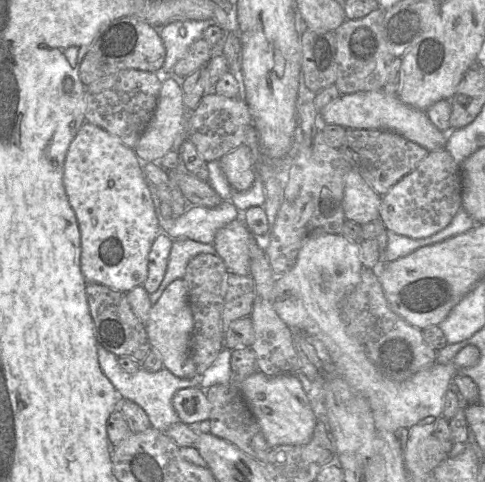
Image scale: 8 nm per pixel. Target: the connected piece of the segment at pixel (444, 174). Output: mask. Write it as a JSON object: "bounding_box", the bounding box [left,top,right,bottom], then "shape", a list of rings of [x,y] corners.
{"bounding_box":[379,148,461,239],"shape":[[[444,148],[429,152],[412,172],[400,179],[382,196],[379,219],[387,231],[420,239],[448,226],[461,208],[461,167]]]}

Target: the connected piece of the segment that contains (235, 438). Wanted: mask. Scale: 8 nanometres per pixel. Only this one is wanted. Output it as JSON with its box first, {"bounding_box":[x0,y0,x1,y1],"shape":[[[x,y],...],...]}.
{"bounding_box":[205,381,272,465],"shape":[[[233,381],[215,384],[205,391],[211,404],[211,413],[209,416],[210,434],[232,443],[264,465],[272,448],[268,445],[255,416],[237,384]]]}

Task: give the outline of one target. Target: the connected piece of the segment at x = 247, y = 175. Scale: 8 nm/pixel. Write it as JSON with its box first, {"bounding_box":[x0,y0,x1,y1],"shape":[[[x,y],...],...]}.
{"bounding_box":[219,146,256,191],"shape":[[[239,146],[222,156],[219,163],[232,189],[245,191],[252,186],[256,172],[249,147]]]}

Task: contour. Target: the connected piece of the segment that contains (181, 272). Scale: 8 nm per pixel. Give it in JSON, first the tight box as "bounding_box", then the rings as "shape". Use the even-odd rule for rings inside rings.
{"bounding_box":[150,239,216,304],"shape":[[[172,239],[172,247],[165,276],[159,288],[150,294],[150,301],[155,304],[166,287],[176,279],[185,275],[188,263],[199,254],[216,254],[213,244],[205,244],[191,239]]]}

